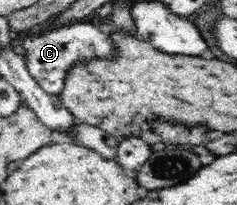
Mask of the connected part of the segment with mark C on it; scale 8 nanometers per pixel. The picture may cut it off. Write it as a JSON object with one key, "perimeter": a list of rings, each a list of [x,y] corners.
{"perimeter":[[[89,21],[76,22],[63,28],[42,30],[36,29],[19,35],[17,42],[21,42],[26,49],[26,61],[30,76],[48,94],[60,94],[64,88],[67,72],[77,62],[106,58],[113,53],[112,42],[106,33],[102,33]]]}

